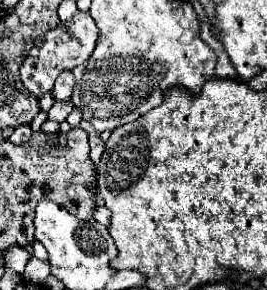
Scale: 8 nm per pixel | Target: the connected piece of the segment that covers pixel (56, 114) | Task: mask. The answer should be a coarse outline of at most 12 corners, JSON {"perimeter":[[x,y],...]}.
{"perimeter":[[55,101],[47,111],[49,119],[65,121],[73,105]]}

